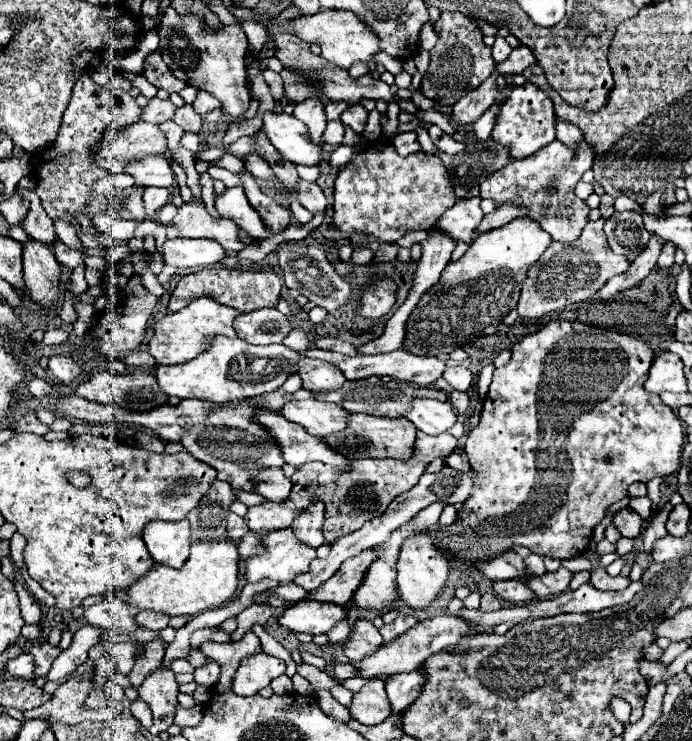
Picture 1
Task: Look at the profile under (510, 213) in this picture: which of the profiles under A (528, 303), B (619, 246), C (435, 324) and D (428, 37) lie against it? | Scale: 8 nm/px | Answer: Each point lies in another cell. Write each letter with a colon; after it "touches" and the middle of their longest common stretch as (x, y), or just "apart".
A: apart
B: apart
C: touches (501, 225)
D: apart

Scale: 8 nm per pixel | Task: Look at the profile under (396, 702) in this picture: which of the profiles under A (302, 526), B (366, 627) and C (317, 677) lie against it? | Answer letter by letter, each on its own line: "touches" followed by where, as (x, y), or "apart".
A: apart
B: apart
C: apart

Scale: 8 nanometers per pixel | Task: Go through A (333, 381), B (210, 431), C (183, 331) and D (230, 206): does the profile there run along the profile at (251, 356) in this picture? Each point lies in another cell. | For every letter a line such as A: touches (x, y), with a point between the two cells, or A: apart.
A: touches (296, 362)
B: touches (202, 400)
C: touches (200, 354)
D: apart

